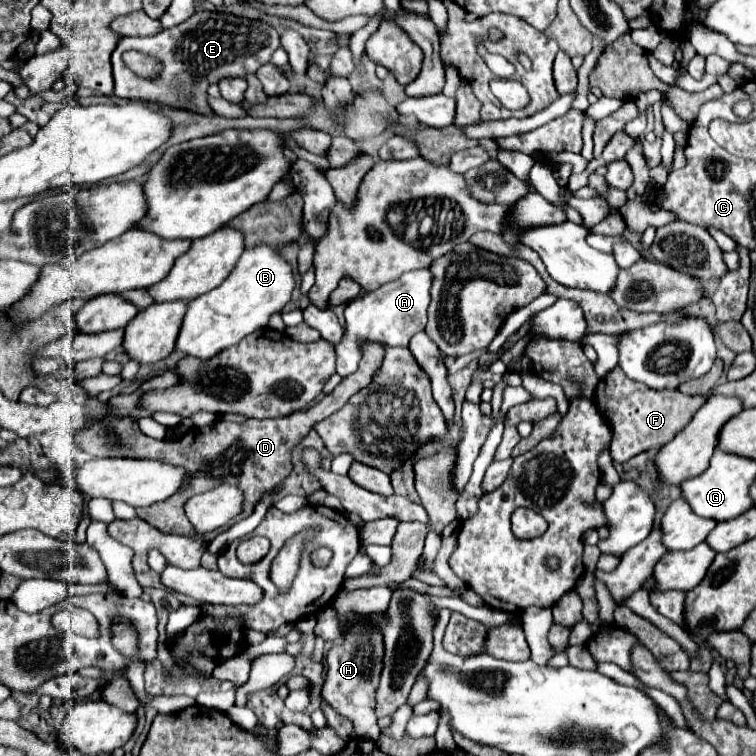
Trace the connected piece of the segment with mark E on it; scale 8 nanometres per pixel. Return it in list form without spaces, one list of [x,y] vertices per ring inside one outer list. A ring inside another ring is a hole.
[[[195,12],[191,18],[187,18],[185,22],[161,30],[155,36],[145,36],[145,38],[133,38],[133,36],[125,36],[121,38],[119,46],[115,48],[111,62],[113,62],[113,78],[115,78],[115,96],[119,98],[127,98],[127,100],[141,100],[141,102],[153,102],[159,106],[167,106],[167,108],[179,108],[179,110],[189,110],[189,112],[197,112],[203,116],[213,116],[213,108],[209,108],[207,102],[207,88],[209,84],[217,84],[223,78],[245,78],[247,74],[255,74],[255,70],[259,70],[263,64],[269,62],[271,54],[279,48],[279,34],[277,30],[273,30],[267,22],[261,20],[247,20],[247,18],[239,18],[233,14],[225,14],[225,12]],[[127,50],[137,50],[141,54],[149,54],[155,60],[159,60],[163,64],[163,70],[153,78],[147,80],[143,76],[133,74],[127,64],[123,62],[123,52]]]

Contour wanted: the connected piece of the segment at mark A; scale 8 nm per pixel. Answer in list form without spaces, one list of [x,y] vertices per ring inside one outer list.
[[[413,270],[405,272],[397,282],[389,282],[375,292],[365,294],[363,298],[355,298],[345,308],[345,332],[341,342],[335,346],[337,352],[337,374],[349,376],[357,370],[363,358],[365,342],[379,342],[389,346],[407,346],[409,338],[421,332],[427,324],[427,306],[429,306],[429,288],[431,288],[431,272]]]

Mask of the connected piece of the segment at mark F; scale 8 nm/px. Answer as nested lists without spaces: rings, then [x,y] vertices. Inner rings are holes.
[[[615,366],[595,388],[595,408],[607,418],[613,432],[611,454],[615,462],[627,462],[633,456],[661,448],[675,438],[675,434],[693,418],[693,414],[707,402],[707,396],[687,396],[679,390],[651,390],[645,384],[637,384]]]

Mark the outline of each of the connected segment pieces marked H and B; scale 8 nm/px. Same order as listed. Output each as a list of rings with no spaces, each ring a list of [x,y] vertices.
[[[361,620],[361,630],[357,634],[349,634],[343,638],[343,644],[331,648],[327,652],[327,678],[321,688],[321,698],[343,718],[353,724],[353,730],[359,738],[377,740],[377,718],[373,714],[375,688],[379,684],[379,674],[383,668],[383,648],[381,648],[381,632],[365,630],[365,622]]]
[[[263,244],[245,250],[221,286],[189,302],[175,350],[199,360],[211,360],[221,350],[237,344],[253,330],[265,328],[269,316],[279,312],[289,302],[293,288],[293,270],[281,256],[273,252],[273,248]]]

